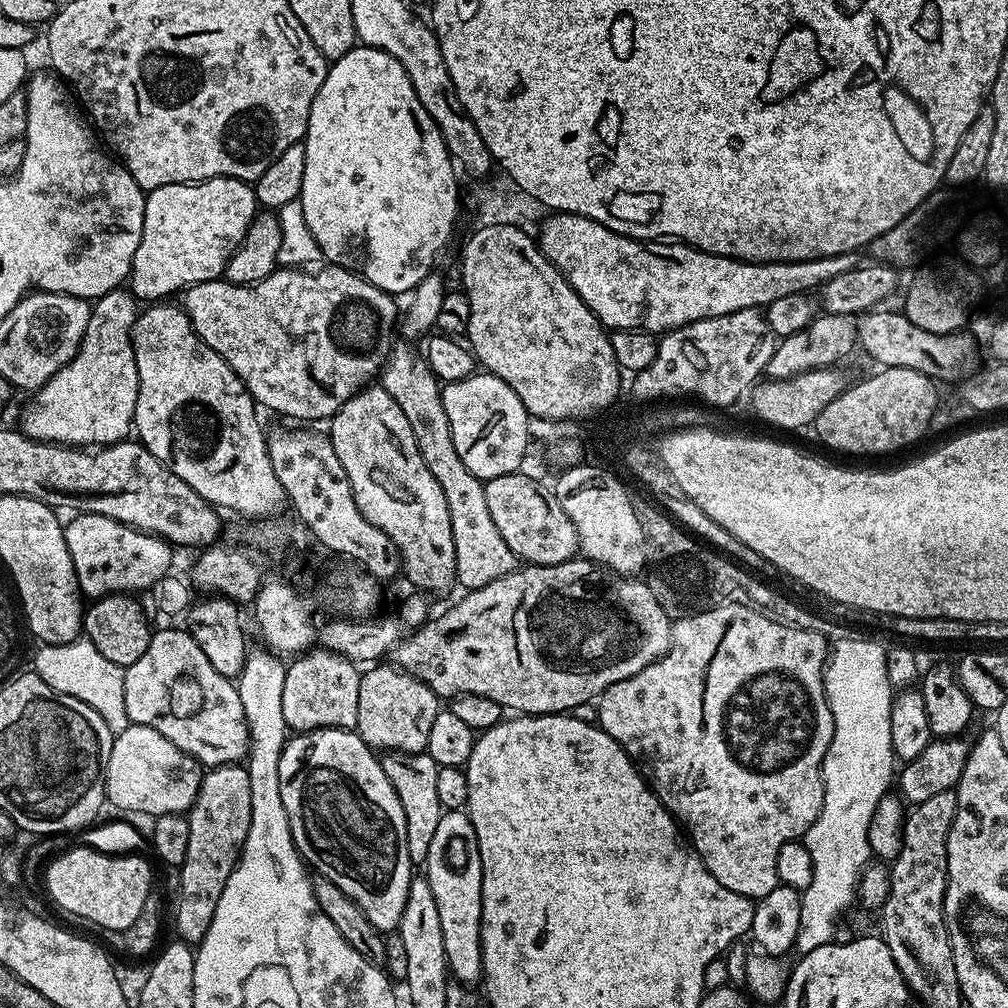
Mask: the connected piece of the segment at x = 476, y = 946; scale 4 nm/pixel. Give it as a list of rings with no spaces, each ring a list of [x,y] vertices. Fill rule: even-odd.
[[[449,809],[439,819],[424,870],[438,905],[449,973],[457,983],[465,986],[477,985],[483,977],[480,936],[482,868],[477,835],[474,834],[474,826],[465,811]]]

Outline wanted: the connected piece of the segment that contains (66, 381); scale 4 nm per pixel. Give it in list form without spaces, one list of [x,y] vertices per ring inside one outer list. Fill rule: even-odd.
[[[121,286],[100,297],[91,309],[89,326],[73,360],[35,390],[36,401],[24,412],[22,431],[32,440],[92,450],[97,446],[119,444],[129,439],[133,431],[134,406],[138,402],[138,366],[134,358],[132,328],[136,325],[138,301],[127,287]]]

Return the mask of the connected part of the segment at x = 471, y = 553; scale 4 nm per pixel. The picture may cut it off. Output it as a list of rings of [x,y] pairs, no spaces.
[[[397,343],[388,353],[388,363],[378,380],[386,394],[402,406],[402,414],[406,414],[406,419],[410,421],[410,430],[414,430],[414,442],[418,442],[422,462],[426,462],[426,470],[430,470],[438,486],[442,486],[442,494],[446,494],[459,587],[464,590],[481,588],[494,582],[494,578],[513,572],[518,567],[518,561],[510,546],[502,542],[502,534],[498,534],[498,526],[494,526],[494,518],[490,518],[490,510],[486,510],[483,483],[474,478],[466,466],[462,466],[462,458],[458,458],[458,450],[454,450],[450,422],[446,418],[446,410],[442,410],[441,381],[428,369],[428,361],[423,355],[412,348],[415,347],[411,343]]]

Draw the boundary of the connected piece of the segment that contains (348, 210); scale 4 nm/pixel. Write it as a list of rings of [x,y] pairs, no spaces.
[[[357,46],[351,48],[345,56],[331,61],[326,82],[322,82],[322,90],[314,98],[310,106],[308,132],[303,141],[306,150],[306,174],[302,174],[302,190],[300,191],[300,205],[302,214],[306,214],[306,226],[310,226],[310,234],[314,234],[314,242],[318,242],[320,255],[329,265],[346,268],[361,276],[366,282],[378,286],[378,290],[389,294],[399,294],[418,285],[433,271],[432,263],[436,255],[448,244],[452,231],[456,228],[456,215],[460,212],[460,184],[456,181],[457,165],[452,155],[446,150],[446,142],[430,114],[418,102],[418,94],[414,94],[414,86],[402,66],[390,54],[377,48]]]

